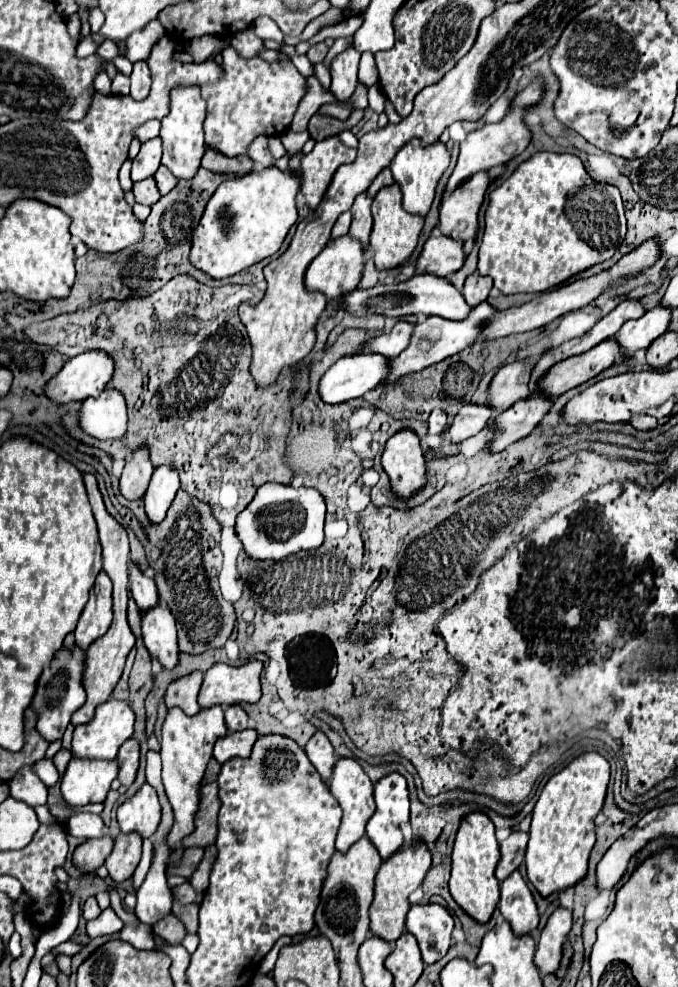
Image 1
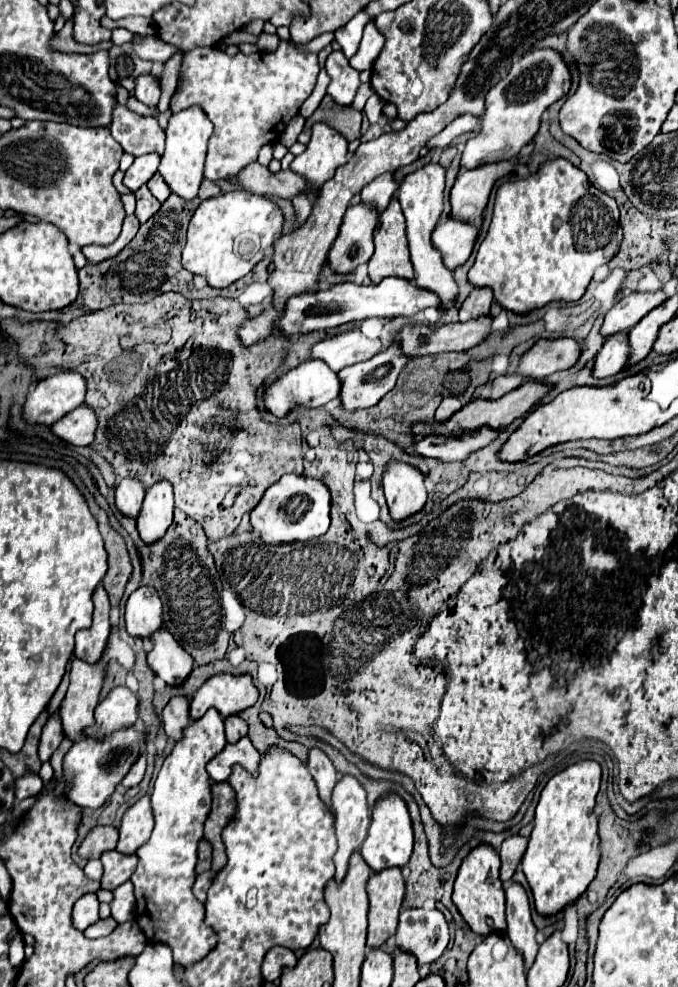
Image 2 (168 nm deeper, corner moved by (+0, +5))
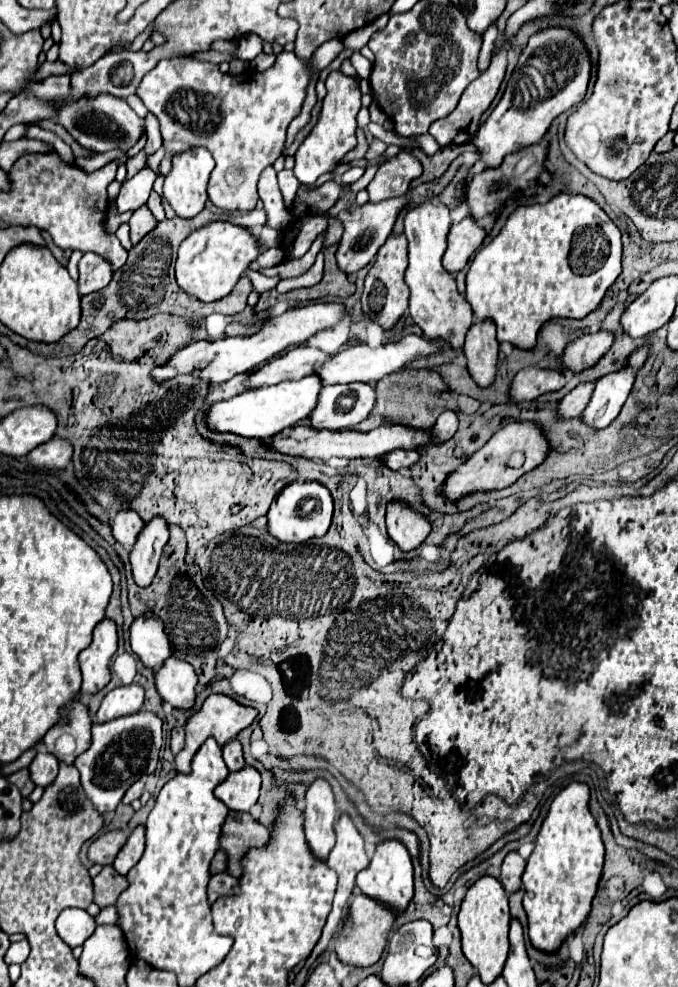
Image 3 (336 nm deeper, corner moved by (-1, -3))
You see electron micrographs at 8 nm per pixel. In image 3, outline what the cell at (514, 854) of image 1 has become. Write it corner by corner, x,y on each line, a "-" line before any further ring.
510,851
510,853
504,857
500,883
502,883
504,891
506,891
506,895
512,895
514,891
520,889
524,867
526,867
526,861
520,857
518,851

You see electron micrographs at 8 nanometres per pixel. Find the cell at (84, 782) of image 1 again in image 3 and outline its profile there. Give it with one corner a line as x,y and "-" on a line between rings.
138,711
108,723
92,725
90,747
76,757
74,767
80,771
82,787
98,813
104,815
114,811
126,789
138,781
142,773
154,773
162,743
162,719
148,711

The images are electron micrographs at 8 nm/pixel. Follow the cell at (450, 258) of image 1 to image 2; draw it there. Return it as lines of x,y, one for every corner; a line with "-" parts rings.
455,219
439,223
433,233
433,245
441,251
443,263
451,271
469,259
475,239
477,239
477,227
473,223

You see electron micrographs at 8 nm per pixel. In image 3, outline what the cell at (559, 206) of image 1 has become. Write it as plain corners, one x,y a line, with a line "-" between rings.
558,193
548,203
520,205
506,219
502,231
482,247
466,275
466,299
474,309
476,319
490,317
498,327
498,341
508,341
520,349
532,349
544,321
552,317
582,319
596,309
606,289
620,275
622,241
616,223
602,207
586,195

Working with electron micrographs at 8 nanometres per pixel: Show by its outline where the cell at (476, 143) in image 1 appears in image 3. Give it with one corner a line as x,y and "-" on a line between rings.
546,29
546,31
532,35
526,49
520,55
520,61
508,81
508,87
506,87
500,103
492,109
492,113
480,125
476,137
472,139
472,143
480,151
480,161
484,161
486,167
498,167
506,155
520,151
520,147
524,149
524,147
538,143
542,139
542,135
548,131
554,117
558,117
560,113
568,111
570,107
578,105
584,99
588,79
590,79
590,57
588,57
582,41
574,33
570,33
566,29

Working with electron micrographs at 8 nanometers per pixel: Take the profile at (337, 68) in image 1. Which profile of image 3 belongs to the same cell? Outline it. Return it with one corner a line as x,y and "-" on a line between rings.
332,71
326,79
328,95
322,103
322,113
316,123
316,127
310,131
310,135
304,139
300,149
296,151
296,165
294,175
302,185
314,185
318,177
332,173
342,157
356,147
356,115
360,111
360,85
354,77
344,75
342,71

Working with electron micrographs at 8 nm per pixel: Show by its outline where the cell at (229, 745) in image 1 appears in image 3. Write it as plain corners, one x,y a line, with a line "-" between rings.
252,765
240,769
240,773
228,773
228,777
214,789
214,795
234,811
250,811
260,795
260,771

